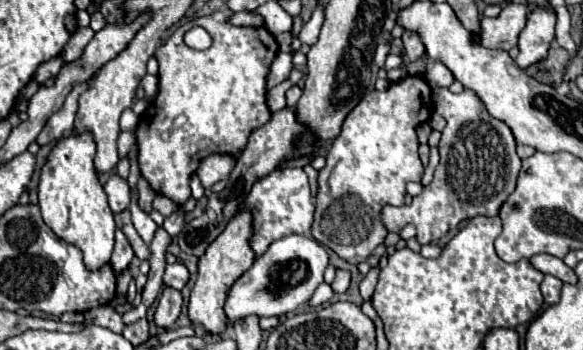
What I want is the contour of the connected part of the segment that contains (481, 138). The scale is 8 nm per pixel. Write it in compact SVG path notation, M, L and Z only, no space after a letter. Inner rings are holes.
M446 87L432 89L434 111L440 113L448 123L440 139L440 163L434 171L434 179L410 205L384 207L382 221L388 231L400 231L412 223L418 229L418 241L422 245L436 243L460 221L484 215L494 217L500 205L516 187L520 171L520 157L516 155L516 141L512 131L498 119L492 119L474 91L452 93Z

